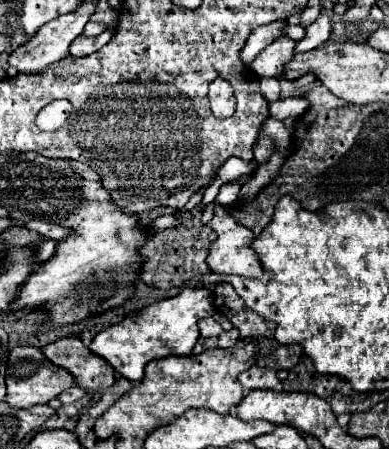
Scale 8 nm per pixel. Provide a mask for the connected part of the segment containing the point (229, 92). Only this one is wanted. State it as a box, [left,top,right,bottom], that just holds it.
[209,79,236,117]

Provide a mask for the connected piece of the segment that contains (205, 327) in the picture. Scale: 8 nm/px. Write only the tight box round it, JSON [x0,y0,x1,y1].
[199,317,223,337]

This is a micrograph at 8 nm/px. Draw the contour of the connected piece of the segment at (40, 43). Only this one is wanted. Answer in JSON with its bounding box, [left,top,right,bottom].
[9,3,95,73]

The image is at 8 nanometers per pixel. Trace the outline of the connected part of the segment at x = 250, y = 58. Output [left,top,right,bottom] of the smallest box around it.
[241,21,285,65]

